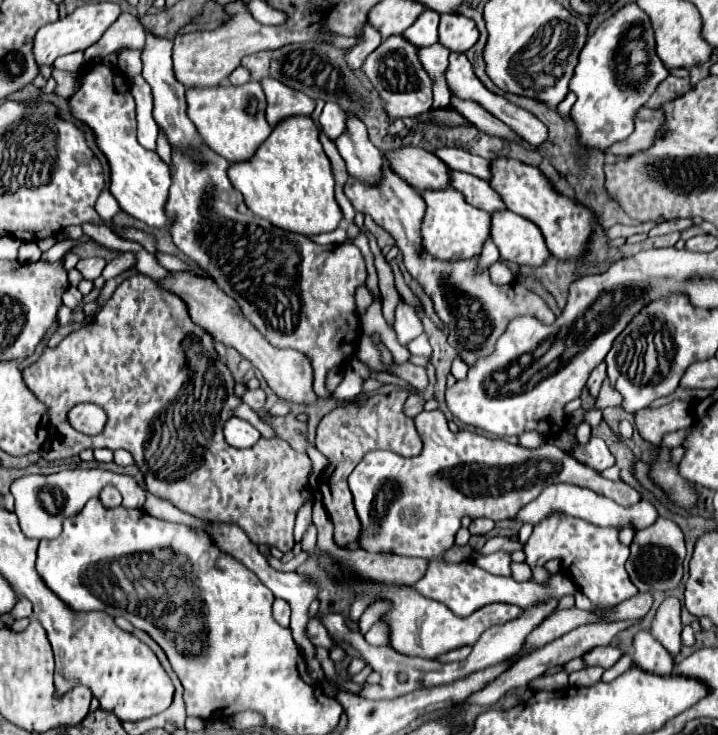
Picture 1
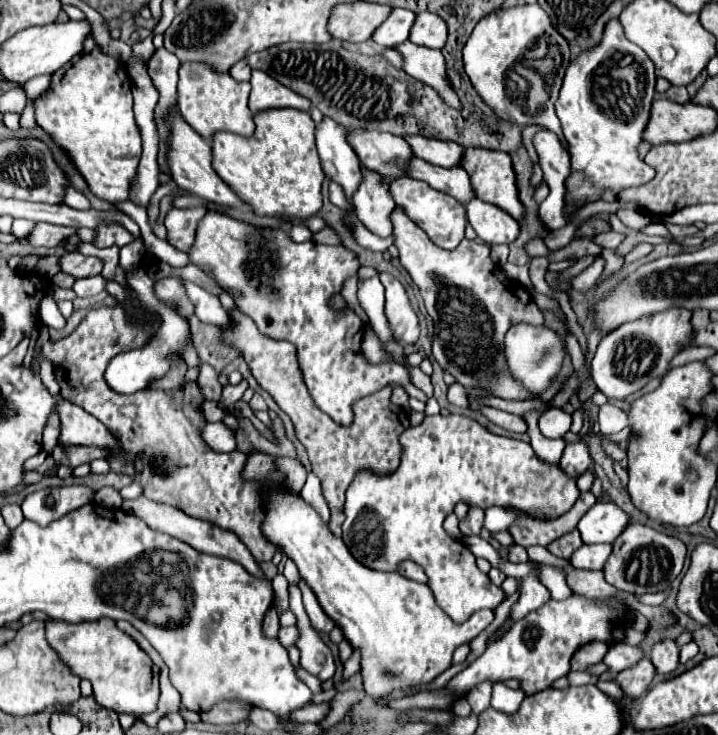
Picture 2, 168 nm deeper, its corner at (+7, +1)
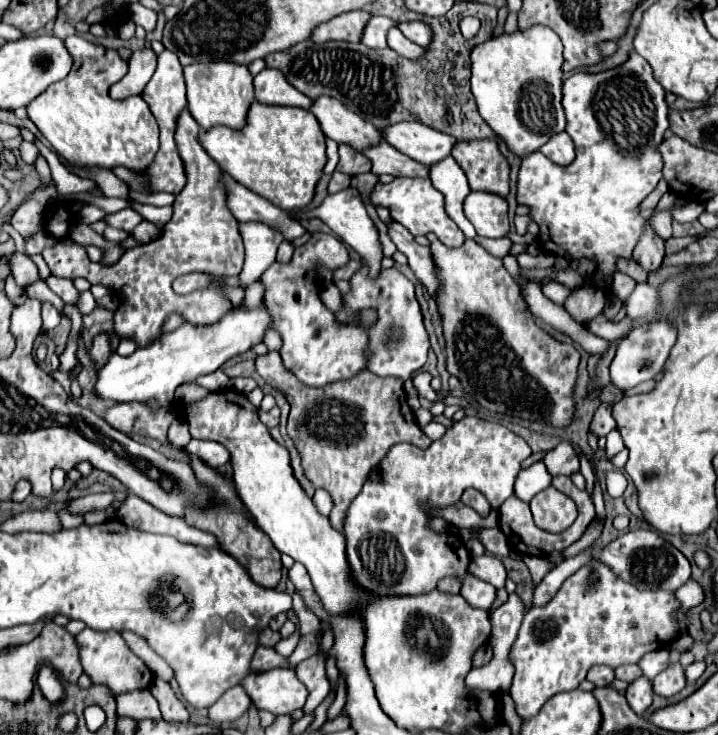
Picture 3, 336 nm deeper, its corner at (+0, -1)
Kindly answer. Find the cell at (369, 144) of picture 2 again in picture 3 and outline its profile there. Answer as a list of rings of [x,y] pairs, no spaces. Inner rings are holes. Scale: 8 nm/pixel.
[[[320,95],[320,99],[312,103],[310,111],[318,119],[322,133],[328,139],[334,139],[336,143],[348,143],[356,151],[362,151],[364,147],[370,147],[382,141],[380,131],[372,123],[364,121],[360,115],[346,109],[334,97]]]

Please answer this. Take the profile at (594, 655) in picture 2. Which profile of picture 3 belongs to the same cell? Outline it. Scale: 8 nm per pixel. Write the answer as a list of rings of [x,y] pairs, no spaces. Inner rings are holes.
[[[592,667],[592,671],[588,671],[588,681],[592,681],[596,687],[608,687],[614,681],[614,669]]]

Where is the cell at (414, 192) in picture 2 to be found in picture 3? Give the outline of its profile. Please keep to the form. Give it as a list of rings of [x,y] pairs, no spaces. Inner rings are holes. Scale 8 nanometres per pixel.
[[[396,177],[392,183],[376,183],[376,187],[370,193],[370,203],[374,207],[388,207],[392,221],[404,225],[414,237],[436,233],[438,239],[448,247],[460,247],[464,241],[464,233],[458,229],[458,225],[446,215],[444,211],[444,197],[440,191],[436,191],[430,183],[430,179],[418,179],[418,177]]]

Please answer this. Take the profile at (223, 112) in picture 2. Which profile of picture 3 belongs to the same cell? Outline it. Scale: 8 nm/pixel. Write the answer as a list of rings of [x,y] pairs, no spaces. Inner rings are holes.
[[[228,61],[194,63],[184,67],[184,79],[188,89],[188,111],[204,131],[214,125],[226,125],[232,129],[242,129],[246,125],[246,113],[254,101],[254,87],[252,75],[244,65]]]

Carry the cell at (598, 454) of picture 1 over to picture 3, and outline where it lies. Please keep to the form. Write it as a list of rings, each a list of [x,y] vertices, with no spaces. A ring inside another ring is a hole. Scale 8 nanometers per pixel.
[[[558,443],[552,451],[548,451],[544,455],[542,463],[546,465],[546,469],[548,469],[548,473],[552,477],[556,477],[556,475],[572,475],[574,471],[580,469],[578,455],[568,443]]]

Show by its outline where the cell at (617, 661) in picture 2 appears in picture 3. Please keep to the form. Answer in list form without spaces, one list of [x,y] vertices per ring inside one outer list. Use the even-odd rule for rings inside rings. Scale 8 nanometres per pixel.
[[[660,649],[660,651],[652,651],[652,653],[648,653],[648,655],[644,655],[644,659],[640,659],[640,669],[644,671],[644,677],[646,679],[650,679],[650,681],[654,681],[654,677],[658,675],[658,673],[662,673],[668,665],[670,665],[672,661],[670,661],[670,649]]]

